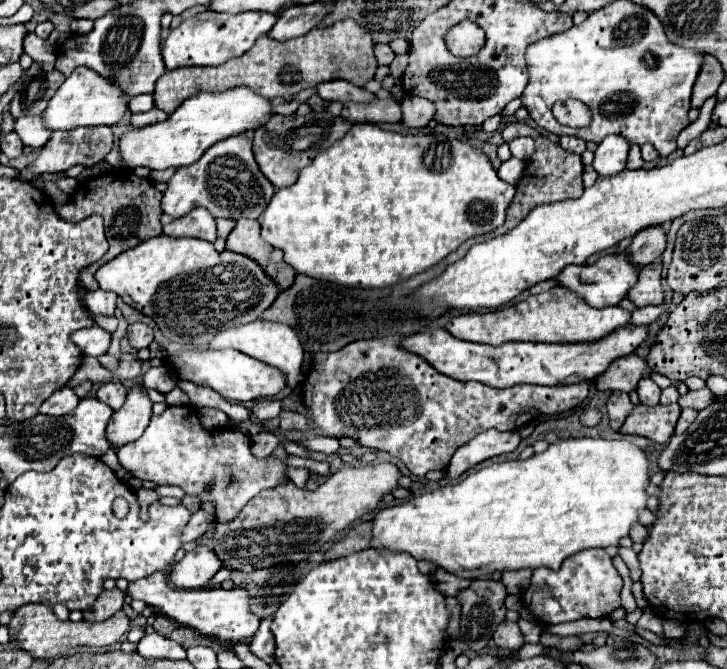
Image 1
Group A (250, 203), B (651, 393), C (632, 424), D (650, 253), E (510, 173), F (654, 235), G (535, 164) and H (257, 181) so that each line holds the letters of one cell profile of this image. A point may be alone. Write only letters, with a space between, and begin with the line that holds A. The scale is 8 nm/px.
A H
B
C
D F
E
G

